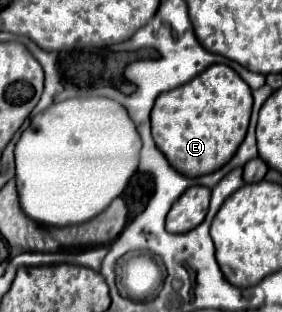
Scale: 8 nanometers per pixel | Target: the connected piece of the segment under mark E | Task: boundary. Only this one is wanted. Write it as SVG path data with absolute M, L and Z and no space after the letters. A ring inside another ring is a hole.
M212 65L190 83L156 99L152 109L152 137L168 163L188 175L200 177L228 163L244 141L252 111L252 89L228 65Z

